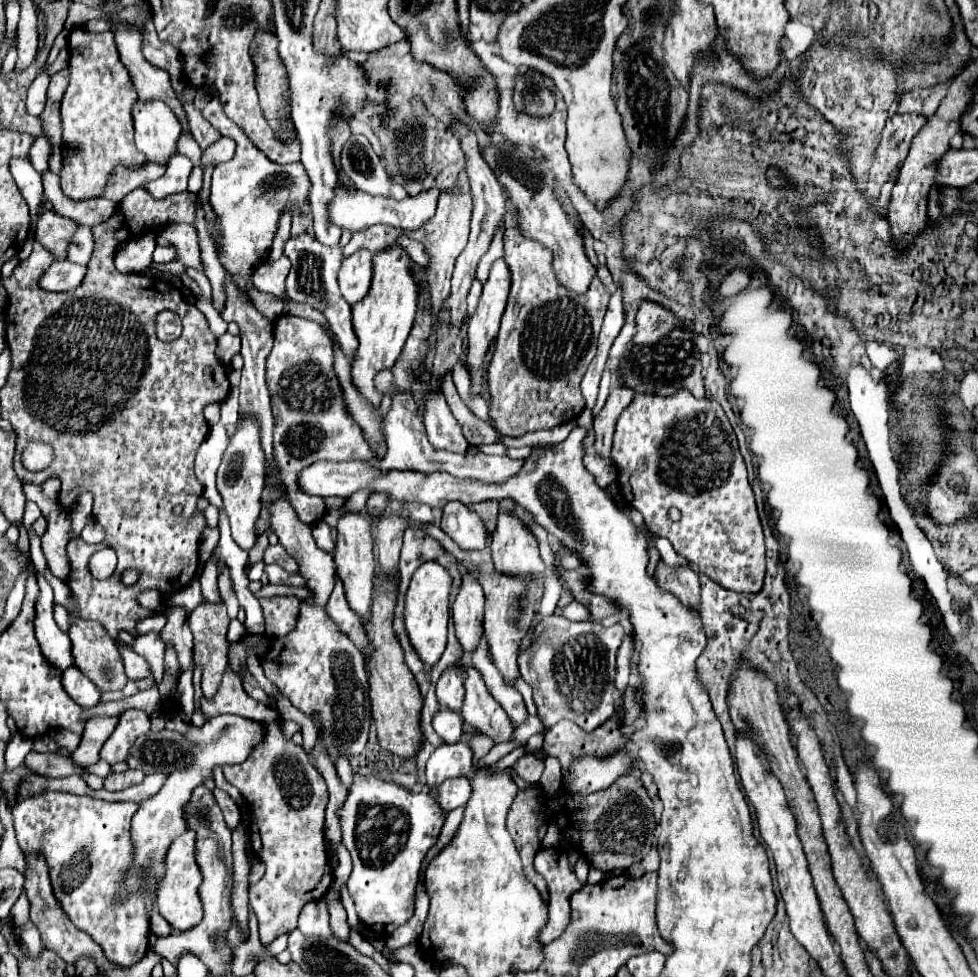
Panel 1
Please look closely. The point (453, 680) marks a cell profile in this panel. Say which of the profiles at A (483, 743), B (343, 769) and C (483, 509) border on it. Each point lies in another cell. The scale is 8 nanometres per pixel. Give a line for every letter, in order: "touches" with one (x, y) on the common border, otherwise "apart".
A: apart
B: apart
C: apart

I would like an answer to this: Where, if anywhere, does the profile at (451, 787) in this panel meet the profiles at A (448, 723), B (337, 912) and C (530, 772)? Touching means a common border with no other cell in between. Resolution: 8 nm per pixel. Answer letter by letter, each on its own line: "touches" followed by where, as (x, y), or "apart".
A: apart
B: apart
C: apart

